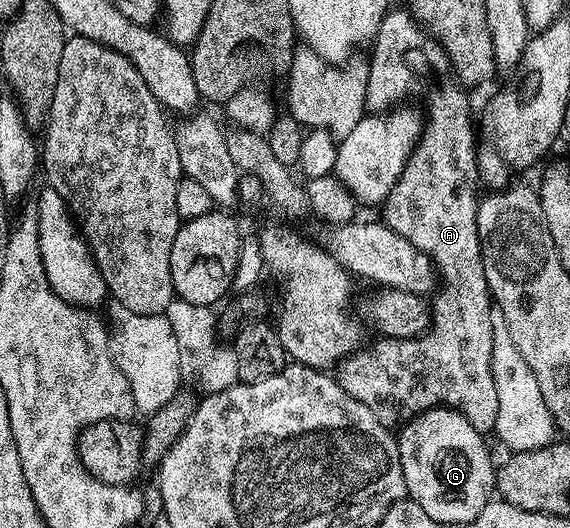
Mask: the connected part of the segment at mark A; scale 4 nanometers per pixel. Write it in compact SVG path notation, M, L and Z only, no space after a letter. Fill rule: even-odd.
M444 87L430 92L424 132L408 158L406 169L402 169L402 177L382 204L383 222L394 229L394 233L406 237L410 245L429 255L442 280L442 290L430 303L430 330L416 339L377 338L373 347L365 346L357 350L338 367L341 389L350 393L354 401L362 401L362 405L366 405L370 413L374 413L374 417L378 417L378 421L389 429L399 428L405 421L429 411L431 407L451 407L453 411L465 415L480 435L488 437L496 430L498 389L492 372L494 300L488 289L478 237L478 194L472 188L472 182L478 179L478 135L476 139L472 132L471 115L472 107L462 92L447 91Z

